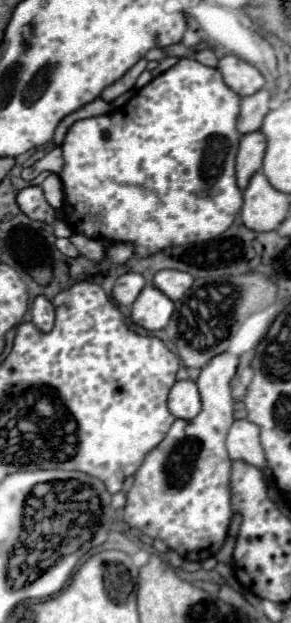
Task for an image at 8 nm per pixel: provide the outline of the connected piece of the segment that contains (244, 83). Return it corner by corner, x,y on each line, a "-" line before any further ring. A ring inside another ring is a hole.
224,56
218,64
218,70
226,86
242,98
264,88
264,76
252,64
240,60
238,56

